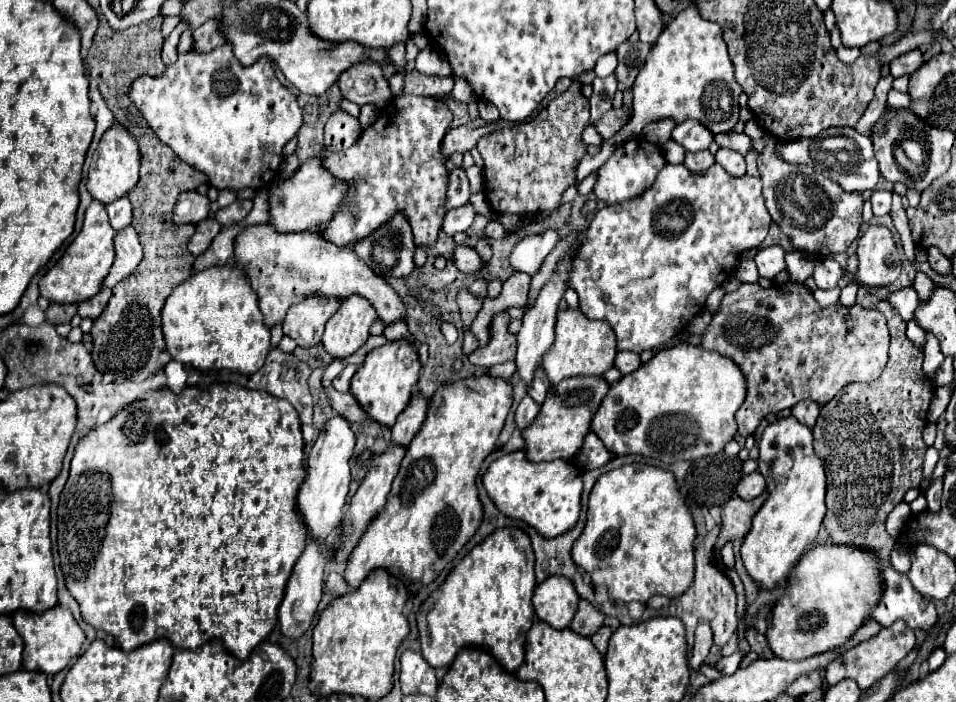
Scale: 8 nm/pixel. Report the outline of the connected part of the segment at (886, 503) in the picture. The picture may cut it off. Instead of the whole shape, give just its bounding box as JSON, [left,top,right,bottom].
[814,286,934,564]

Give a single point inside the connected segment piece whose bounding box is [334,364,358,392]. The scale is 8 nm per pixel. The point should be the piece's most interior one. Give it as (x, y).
(342, 383)

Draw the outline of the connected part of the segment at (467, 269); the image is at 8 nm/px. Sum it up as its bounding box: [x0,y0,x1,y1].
[454,246,488,274]

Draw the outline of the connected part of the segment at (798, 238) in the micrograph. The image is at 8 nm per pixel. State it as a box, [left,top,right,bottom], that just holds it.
[758,140,864,256]

